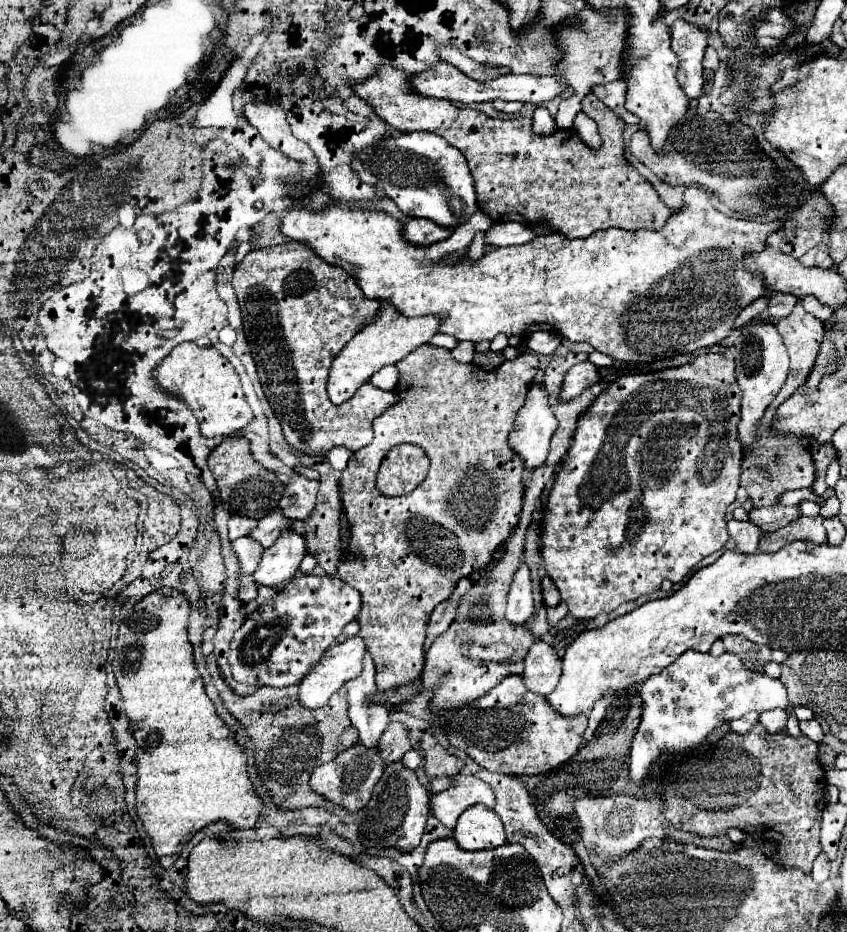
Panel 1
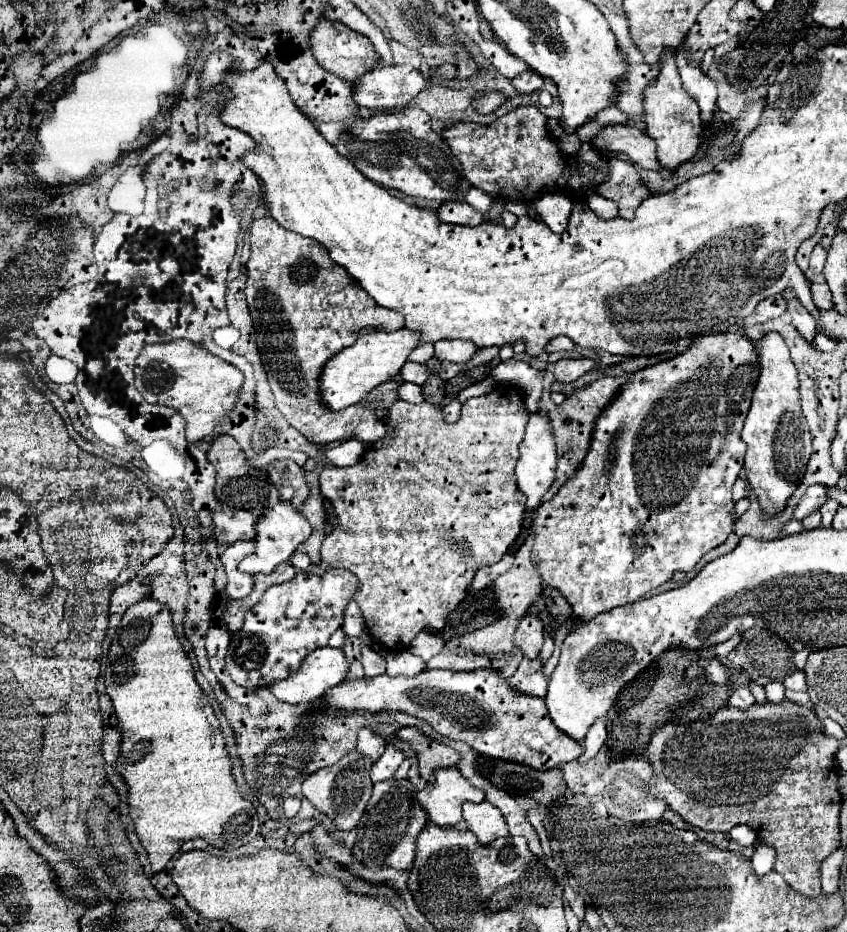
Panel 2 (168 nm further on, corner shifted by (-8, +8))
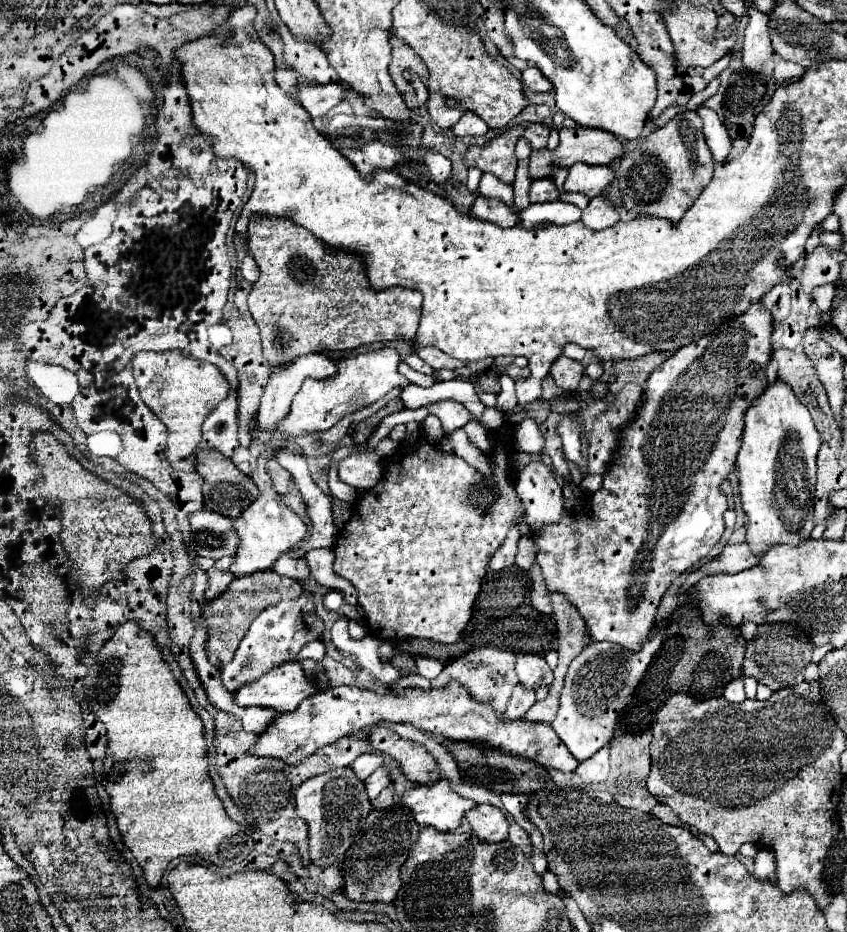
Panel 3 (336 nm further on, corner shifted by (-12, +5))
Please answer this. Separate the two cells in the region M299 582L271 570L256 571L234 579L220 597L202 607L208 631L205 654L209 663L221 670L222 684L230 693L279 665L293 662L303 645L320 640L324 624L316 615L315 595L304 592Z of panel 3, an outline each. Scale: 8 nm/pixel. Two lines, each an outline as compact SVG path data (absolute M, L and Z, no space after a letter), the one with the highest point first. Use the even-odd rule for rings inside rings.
M256 571L251 575L236 578L229 588L203 608L203 619L208 631L208 639L204 643L205 654L209 663L219 669L228 665L233 659L239 642L245 637L253 620L258 617L262 610L270 606L278 605L282 600L295 600L304 593L300 580L277 575L277 572Z
M304 592L298 599L282 600L278 602L278 605L270 606L258 614L245 637L242 637L239 642L233 659L220 669L221 681L225 689L234 693L244 683L256 681L269 670L284 665L286 662L293 662L303 645L310 641L320 640L324 624L316 615L314 596L314 594Z

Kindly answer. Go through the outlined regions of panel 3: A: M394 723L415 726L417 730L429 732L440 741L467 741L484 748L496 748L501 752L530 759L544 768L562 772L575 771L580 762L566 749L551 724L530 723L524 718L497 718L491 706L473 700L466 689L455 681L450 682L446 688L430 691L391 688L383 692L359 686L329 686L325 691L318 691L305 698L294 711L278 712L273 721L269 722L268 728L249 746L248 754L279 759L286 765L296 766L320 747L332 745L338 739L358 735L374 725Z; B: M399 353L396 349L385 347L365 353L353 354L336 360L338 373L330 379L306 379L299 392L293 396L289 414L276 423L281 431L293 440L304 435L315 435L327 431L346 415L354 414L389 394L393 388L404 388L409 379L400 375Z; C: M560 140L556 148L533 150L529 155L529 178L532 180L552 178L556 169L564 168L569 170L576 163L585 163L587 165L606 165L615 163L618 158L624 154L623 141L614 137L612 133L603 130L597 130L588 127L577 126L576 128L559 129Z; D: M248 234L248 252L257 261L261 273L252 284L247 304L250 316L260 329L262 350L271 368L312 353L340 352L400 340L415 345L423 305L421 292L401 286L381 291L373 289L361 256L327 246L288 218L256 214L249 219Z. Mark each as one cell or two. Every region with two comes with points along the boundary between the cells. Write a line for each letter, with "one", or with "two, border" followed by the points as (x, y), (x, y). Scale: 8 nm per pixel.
A: one
B: one
C: one
D: one

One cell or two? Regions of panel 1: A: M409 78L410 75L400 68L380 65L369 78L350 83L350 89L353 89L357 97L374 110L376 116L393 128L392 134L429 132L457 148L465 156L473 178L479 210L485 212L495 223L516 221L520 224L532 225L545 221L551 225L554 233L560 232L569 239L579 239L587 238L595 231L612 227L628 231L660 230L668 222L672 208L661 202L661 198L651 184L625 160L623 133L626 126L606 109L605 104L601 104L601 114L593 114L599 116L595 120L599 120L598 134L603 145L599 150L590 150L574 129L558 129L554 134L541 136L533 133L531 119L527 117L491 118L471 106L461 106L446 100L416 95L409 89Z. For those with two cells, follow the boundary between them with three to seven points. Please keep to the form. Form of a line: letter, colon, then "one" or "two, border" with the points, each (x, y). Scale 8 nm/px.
A: one

